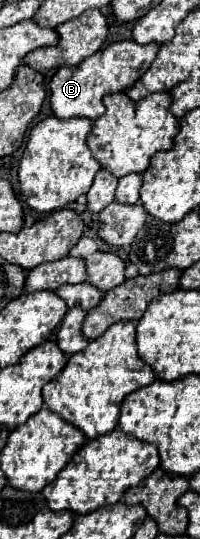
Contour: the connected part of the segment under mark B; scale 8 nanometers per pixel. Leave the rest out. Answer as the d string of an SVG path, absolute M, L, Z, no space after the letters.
M128 39L100 49L98 53L82 61L78 67L60 67L50 79L52 113L60 119L70 119L70 117L86 117L90 121L98 119L104 113L102 97L106 93L126 91L126 87L134 85L134 81L148 71L148 67L156 59L156 53L158 53L156 43L138 45L136 41Z

